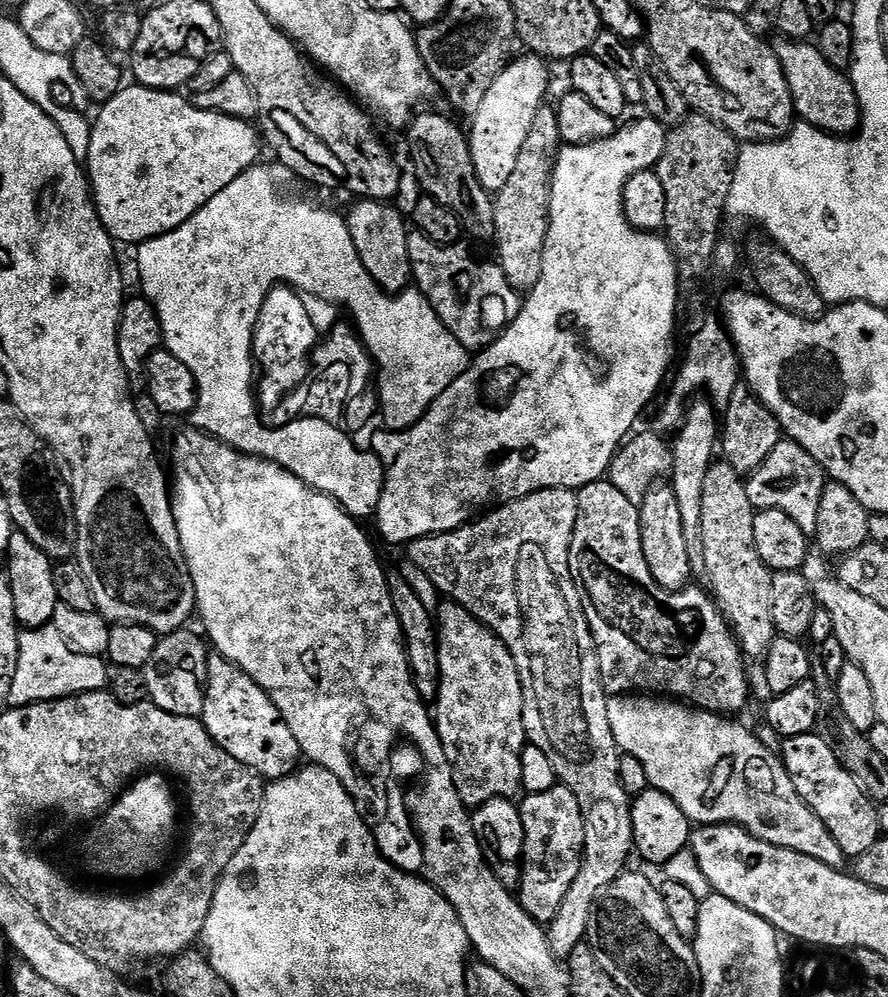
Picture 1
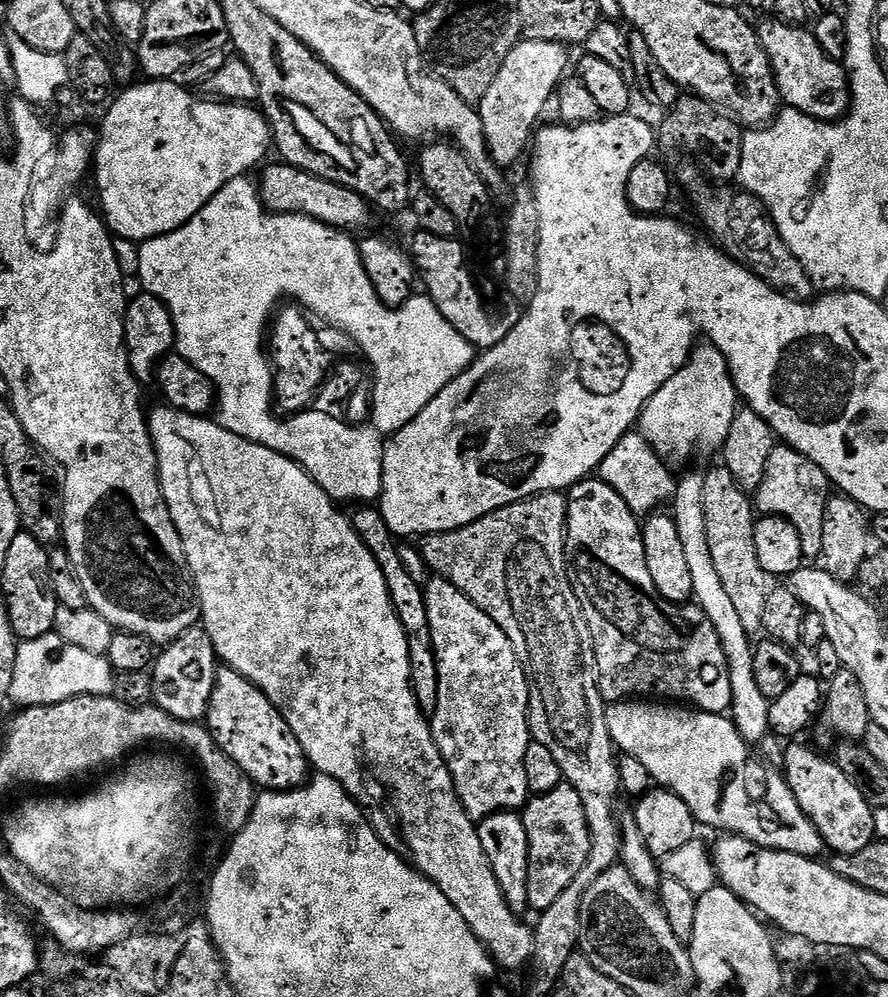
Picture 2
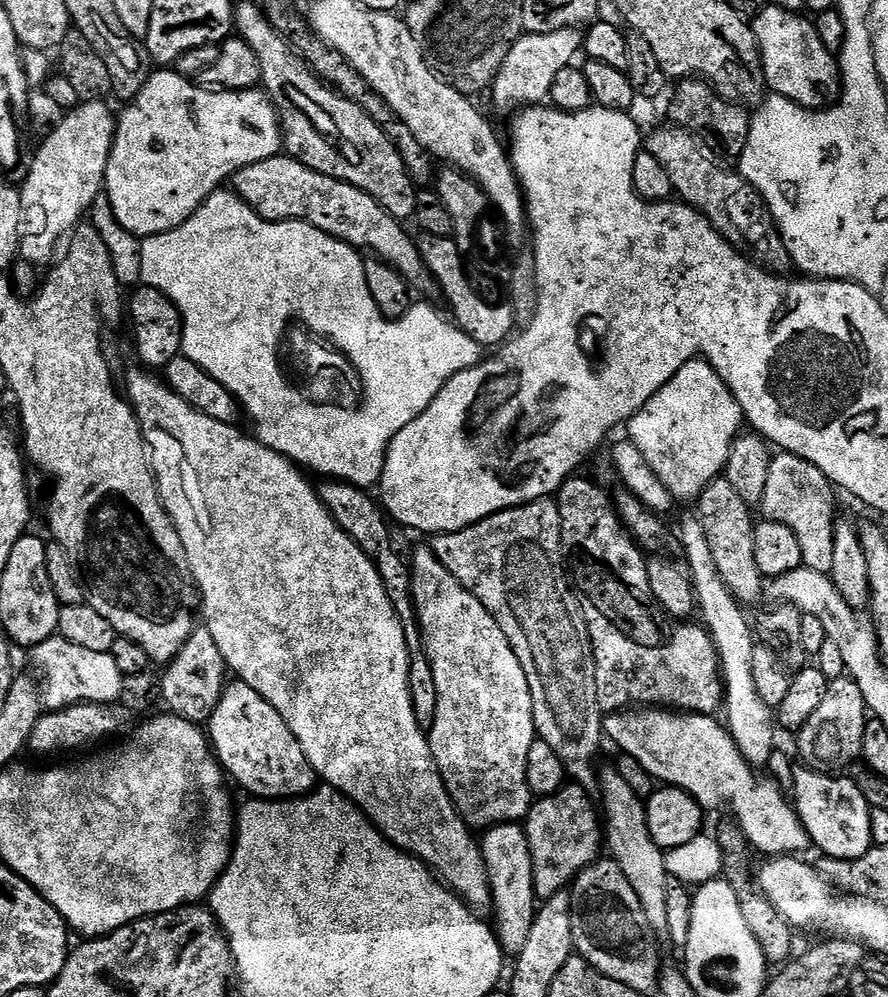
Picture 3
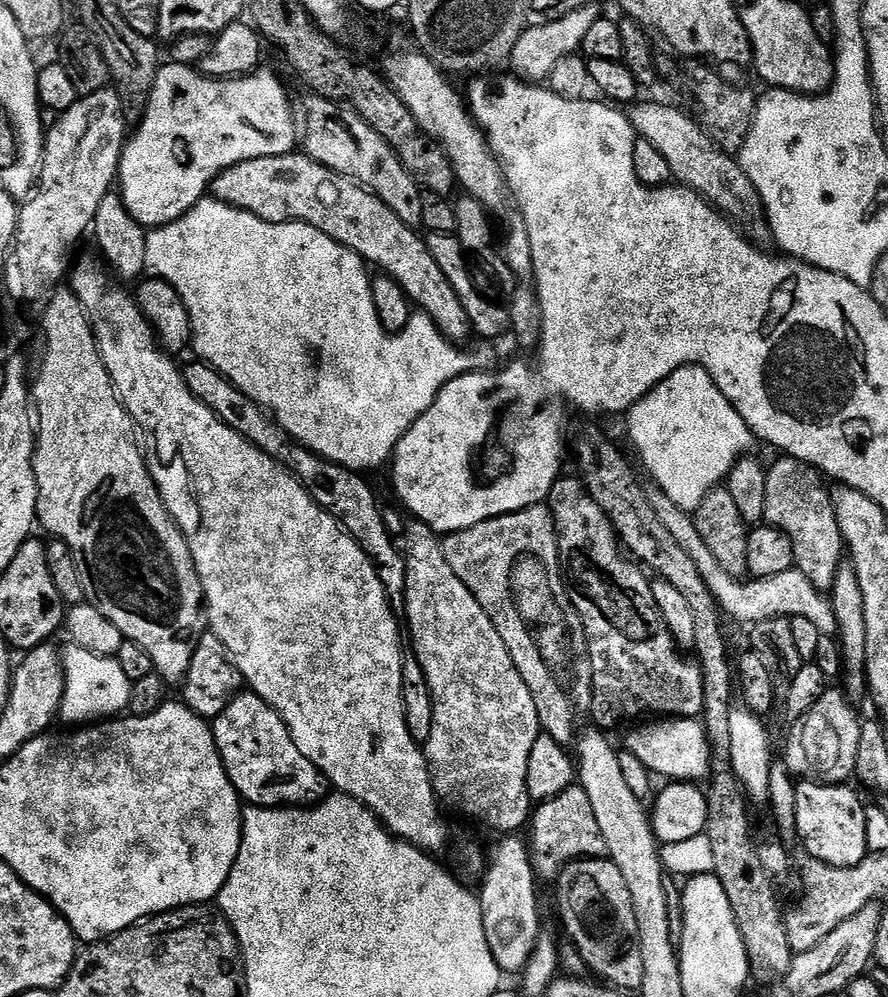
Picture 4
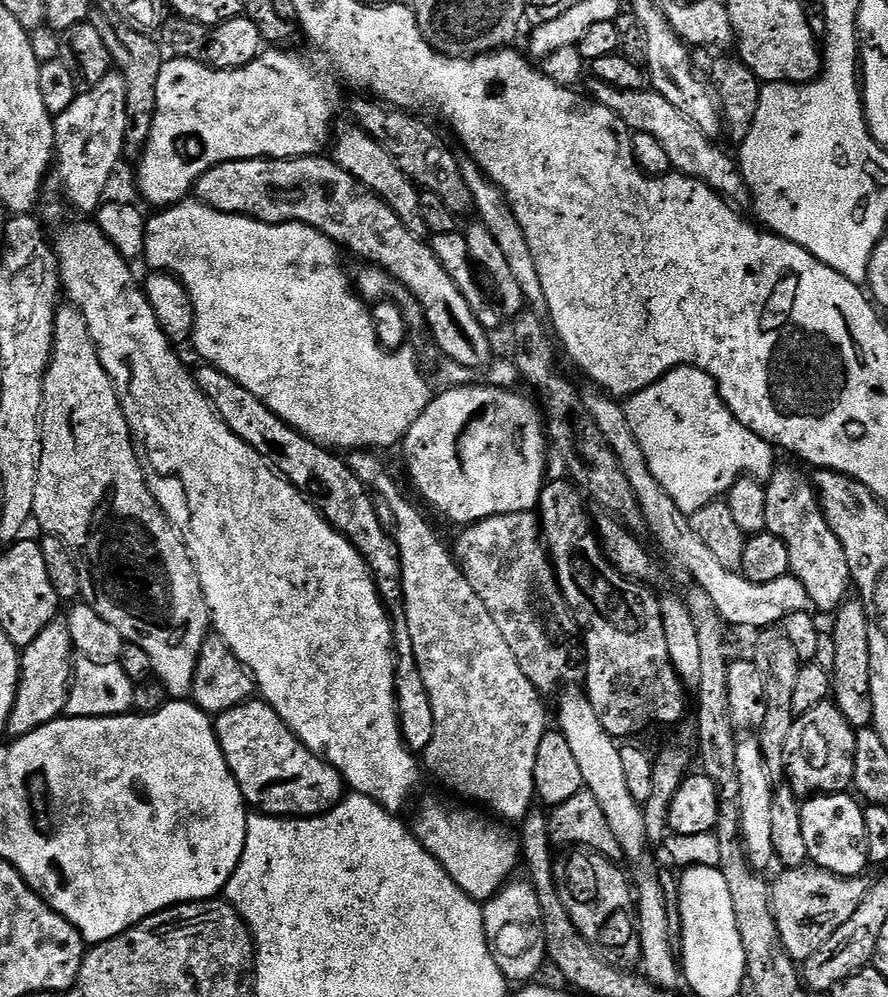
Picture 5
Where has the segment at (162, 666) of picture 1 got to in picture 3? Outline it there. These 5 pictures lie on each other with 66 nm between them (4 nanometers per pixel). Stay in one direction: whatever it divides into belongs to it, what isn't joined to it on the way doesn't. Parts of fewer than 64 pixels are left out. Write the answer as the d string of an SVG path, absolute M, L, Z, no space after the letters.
M206 626L197 627L163 672L164 676L159 677L159 682L160 700L168 707L165 709L171 715L189 720L191 724L207 725L226 687L226 665L222 650L218 650L218 642L214 642L210 630Z

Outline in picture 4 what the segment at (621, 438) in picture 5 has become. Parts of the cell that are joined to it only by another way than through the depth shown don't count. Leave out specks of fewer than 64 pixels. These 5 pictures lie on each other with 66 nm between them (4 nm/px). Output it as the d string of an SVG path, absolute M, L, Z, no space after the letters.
M649 491L648 498L650 506L654 506L659 521L666 526L666 531L674 538L674 542L678 542L678 546L682 546L682 550L686 550L686 554L690 554L690 558L694 558L694 566L698 566L698 574L702 574L706 586L713 599L716 600L717 607L727 619L729 616L730 619L737 620L740 624L751 626L775 616L789 618L801 616L814 622L814 626L818 626L821 636L831 636L835 633L836 619L831 599L825 593L819 592L814 586L814 582L810 582L810 578L806 578L806 574L802 574L795 567L785 570L783 574L774 574L774 578L758 578L757 580L751 578L743 580L726 574L726 570L722 570L722 566L718 566L718 558L714 558L714 554L710 554L710 546L706 546L706 542L702 542L696 529L695 519L689 512L674 506L674 502L670 502L670 498L666 498L666 494L662 491Z

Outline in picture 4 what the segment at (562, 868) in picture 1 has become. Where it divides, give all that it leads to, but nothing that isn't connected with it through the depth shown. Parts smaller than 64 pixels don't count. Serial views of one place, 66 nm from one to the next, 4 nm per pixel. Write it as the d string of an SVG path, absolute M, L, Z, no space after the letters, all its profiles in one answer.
M573 786L562 790L562 794L554 798L537 803L530 821L531 828L530 859L541 881L555 881L567 861L597 855L602 829L598 827L598 818L594 818L594 810L590 806L590 798L586 798L584 788Z

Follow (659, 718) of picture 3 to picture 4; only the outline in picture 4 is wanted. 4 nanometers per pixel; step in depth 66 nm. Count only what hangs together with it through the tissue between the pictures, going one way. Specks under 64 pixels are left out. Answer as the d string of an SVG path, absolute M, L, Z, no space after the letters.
M664 718L656 725L636 728L625 738L623 747L634 753L649 772L657 777L668 776L664 778L672 782L704 782L714 768L714 753L708 743L708 732L696 718Z

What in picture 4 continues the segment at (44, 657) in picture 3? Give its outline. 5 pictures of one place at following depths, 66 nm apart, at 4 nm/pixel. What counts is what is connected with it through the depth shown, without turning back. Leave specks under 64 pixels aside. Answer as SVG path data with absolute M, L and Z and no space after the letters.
M71 642L65 645L62 648L64 693L60 702L59 719L69 720L72 726L80 726L85 722L100 722L105 718L119 717L130 702L133 680L126 678L115 656L90 654L90 650L82 650L82 646Z

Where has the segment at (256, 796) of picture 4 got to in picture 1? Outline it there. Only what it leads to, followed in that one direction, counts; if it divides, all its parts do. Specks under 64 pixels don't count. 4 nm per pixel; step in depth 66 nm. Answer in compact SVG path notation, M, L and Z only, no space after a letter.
M219 654L209 655L208 680L204 683L204 715L202 717L204 729L210 734L210 738L226 754L238 758L246 767L257 772L265 781L281 780L284 776L290 776L297 771L302 760L302 753L298 746L298 738L290 734L290 726L280 717L280 711L270 702L270 698L254 681L252 681L237 664L232 664L224 656Z

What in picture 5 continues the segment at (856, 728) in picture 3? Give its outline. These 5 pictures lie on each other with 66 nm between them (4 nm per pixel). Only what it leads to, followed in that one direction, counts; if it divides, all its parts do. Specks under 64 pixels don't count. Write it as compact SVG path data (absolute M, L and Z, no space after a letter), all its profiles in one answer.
M825 702L806 710L804 716L796 717L790 726L790 738L786 738L784 771L786 784L797 797L811 798L817 794L847 793L854 778L854 746L857 729L846 722L834 702Z

